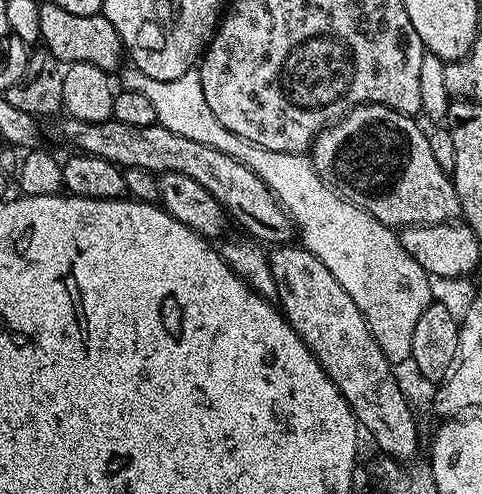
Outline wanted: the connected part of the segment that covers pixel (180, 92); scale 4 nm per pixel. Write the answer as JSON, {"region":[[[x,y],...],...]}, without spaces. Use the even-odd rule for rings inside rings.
{"region":[[[133,65],[127,66],[121,75],[121,86],[125,90],[141,93],[156,108],[157,122],[161,127],[188,137],[188,141],[212,145],[212,149],[228,153],[228,157],[236,157],[236,161],[248,165],[248,169],[268,185],[278,204],[290,214],[301,246],[318,258],[320,265],[324,265],[324,269],[344,285],[348,297],[356,301],[356,309],[360,309],[372,337],[376,337],[380,349],[384,349],[391,363],[401,365],[410,359],[410,338],[414,336],[416,321],[420,321],[420,313],[428,309],[435,295],[430,288],[431,276],[420,264],[412,261],[412,257],[408,257],[395,228],[384,226],[372,217],[372,213],[339,195],[318,176],[309,154],[264,149],[264,145],[256,145],[224,129],[204,98],[204,85],[200,85],[197,69],[191,69],[184,73],[184,77],[176,77],[172,81],[156,81],[156,77],[148,77],[148,73]]]}

